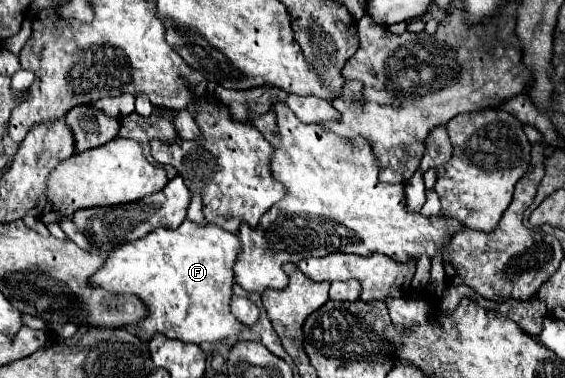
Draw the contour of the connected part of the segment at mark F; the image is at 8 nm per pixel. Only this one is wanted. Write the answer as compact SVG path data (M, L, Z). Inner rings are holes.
M189 218L177 230L157 228L149 236L113 250L91 284L115 294L137 294L149 308L149 316L133 326L135 334L149 340L161 332L181 342L221 342L243 336L243 324L229 312L233 266L241 252L241 240L219 226L197 226Z

